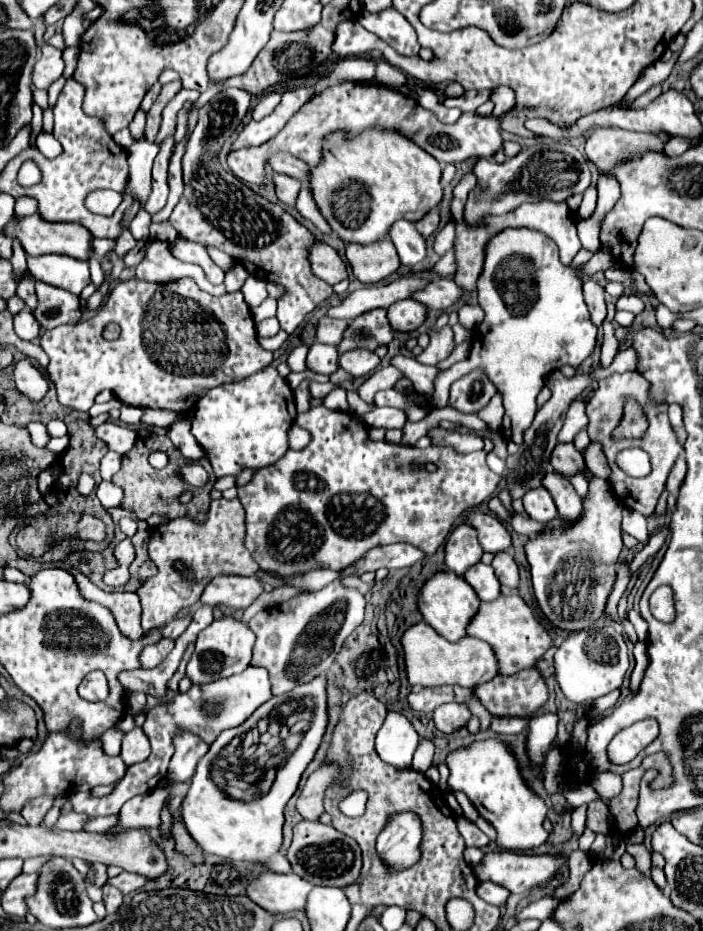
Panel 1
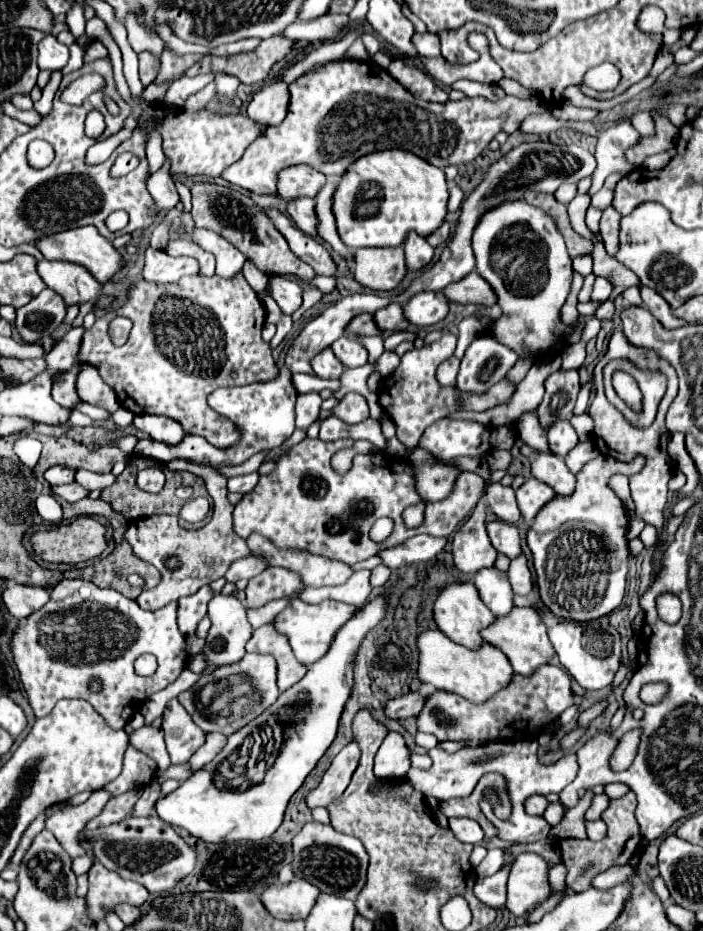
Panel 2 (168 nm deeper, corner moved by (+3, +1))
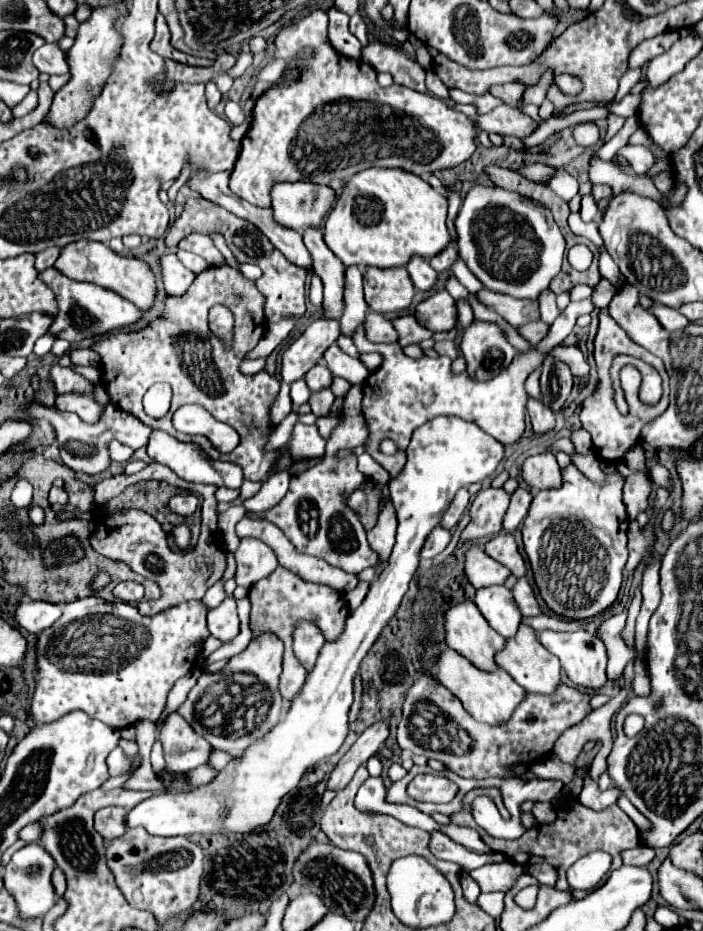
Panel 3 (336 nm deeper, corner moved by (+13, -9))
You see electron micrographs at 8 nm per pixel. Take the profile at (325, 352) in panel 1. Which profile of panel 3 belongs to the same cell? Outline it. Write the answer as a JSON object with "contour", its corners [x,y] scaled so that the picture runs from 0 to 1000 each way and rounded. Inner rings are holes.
{"contour":[[[450,391],[447,395],[441,395],[438,400],[435,400],[435,404],[432,404],[432,408],[435,408],[435,412],[438,412],[438,417],[444,419],[444,421],[455,421],[455,419],[461,419],[461,417],[469,417],[469,412],[472,412],[472,402],[469,402],[469,397],[461,393],[461,391]]]}

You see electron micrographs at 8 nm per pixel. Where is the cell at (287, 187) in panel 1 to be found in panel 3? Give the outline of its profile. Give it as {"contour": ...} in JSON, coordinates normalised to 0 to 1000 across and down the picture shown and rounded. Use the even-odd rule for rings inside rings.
{"contour":[[[435,245],[430,247],[430,258],[447,279],[447,292],[461,303],[461,331],[464,342],[486,339],[486,307],[489,307],[489,284],[472,273],[458,256],[458,245]]]}

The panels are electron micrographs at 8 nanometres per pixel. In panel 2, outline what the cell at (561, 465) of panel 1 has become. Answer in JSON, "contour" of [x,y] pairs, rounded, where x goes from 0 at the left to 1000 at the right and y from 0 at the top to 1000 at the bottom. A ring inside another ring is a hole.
{"contour":[[[791,451],[788,455],[780,458],[777,464],[780,464],[782,481],[794,490],[805,490],[822,477],[819,462],[814,460],[814,455],[808,451]]]}

